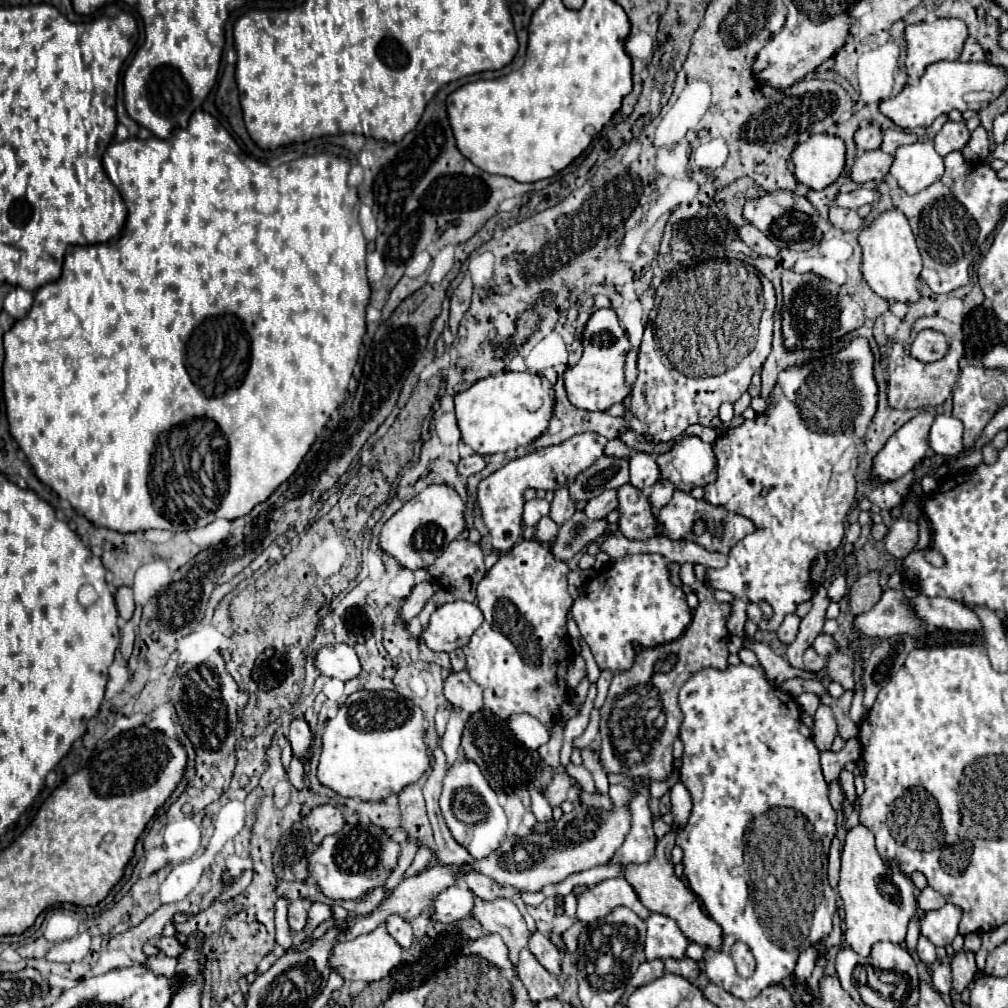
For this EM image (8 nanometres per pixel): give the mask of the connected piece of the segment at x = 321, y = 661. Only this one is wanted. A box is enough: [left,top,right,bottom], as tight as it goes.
[316,645,362,681]

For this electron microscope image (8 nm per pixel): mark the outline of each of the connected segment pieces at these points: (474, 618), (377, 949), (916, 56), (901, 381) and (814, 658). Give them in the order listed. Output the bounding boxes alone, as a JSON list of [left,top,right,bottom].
[[422,601,484,651],[330,923,404,983],[906,19,968,85],[888,339,964,409],[804,647,826,673]]

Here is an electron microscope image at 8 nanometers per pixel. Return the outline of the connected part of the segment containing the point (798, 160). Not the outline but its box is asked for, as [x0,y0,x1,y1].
[792,135,846,191]

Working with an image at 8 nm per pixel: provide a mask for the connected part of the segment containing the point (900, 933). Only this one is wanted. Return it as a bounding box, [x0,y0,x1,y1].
[838,825,916,957]

